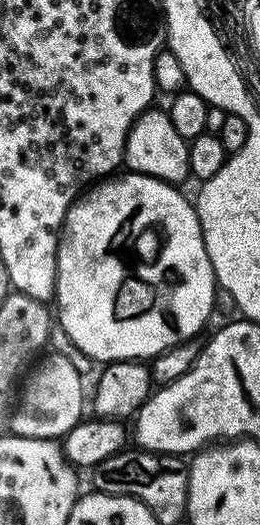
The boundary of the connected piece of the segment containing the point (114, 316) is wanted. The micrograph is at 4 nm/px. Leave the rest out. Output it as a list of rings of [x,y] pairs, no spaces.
[[[132,172],[118,173],[96,184],[90,185],[70,206],[63,233],[57,248],[57,293],[55,295],[55,318],[67,336],[94,363],[132,362],[134,360],[152,360],[174,346],[188,343],[209,322],[213,314],[213,301],[219,295],[217,278],[213,274],[213,265],[207,256],[207,248],[203,240],[201,222],[197,219],[194,203],[180,194],[176,185],[152,178],[146,174]]]

